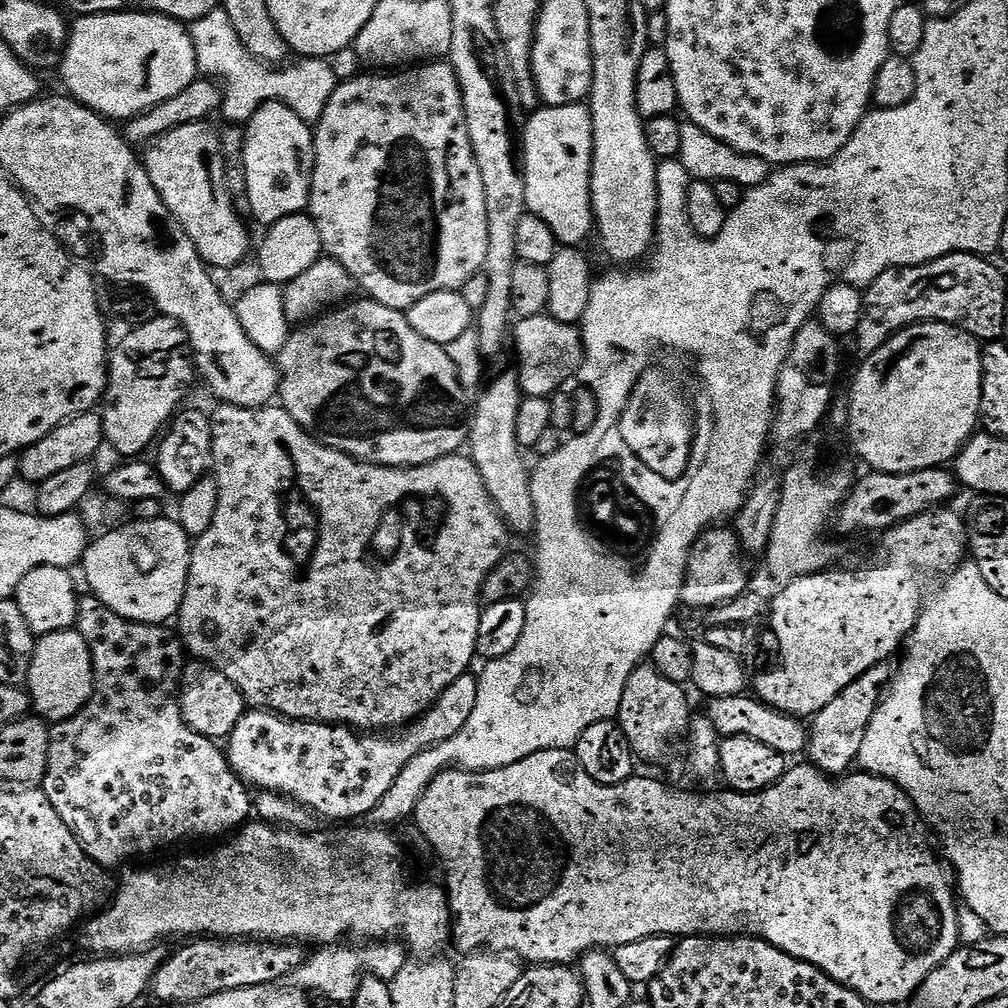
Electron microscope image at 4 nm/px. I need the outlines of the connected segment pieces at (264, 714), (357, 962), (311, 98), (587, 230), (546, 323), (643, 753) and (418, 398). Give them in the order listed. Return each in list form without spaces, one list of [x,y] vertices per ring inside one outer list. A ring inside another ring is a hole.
[[[466,674],[462,678],[454,678],[446,690],[416,720],[410,721],[399,730],[387,734],[373,734],[349,728],[343,724],[321,724],[315,720],[290,720],[287,716],[277,716],[267,710],[245,711],[243,718],[234,726],[234,730],[226,737],[226,755],[228,765],[245,784],[260,792],[274,792],[277,796],[286,796],[296,801],[301,808],[325,816],[336,822],[352,822],[355,816],[367,817],[382,802],[386,790],[394,786],[394,778],[402,774],[402,769],[410,758],[422,754],[422,750],[438,746],[438,742],[446,742],[446,738],[454,738],[466,722],[470,722],[470,714],[474,710],[474,701],[478,699],[478,679],[475,675]]]
[[[372,942],[368,948],[356,948],[351,952],[344,946],[324,946],[305,959],[298,970],[294,970],[290,977],[290,984],[293,988],[303,990],[305,993],[317,992],[336,1004],[351,1005],[352,995],[358,990],[361,980],[366,976],[376,976],[380,980],[391,981],[402,970],[402,966],[409,963],[410,956],[405,945],[400,942]]]
[[[223,10],[206,14],[206,18],[198,18],[191,24],[190,31],[199,75],[222,85],[222,116],[225,116],[225,121],[247,122],[262,105],[271,100],[290,106],[310,126],[315,126],[322,118],[326,102],[330,102],[338,83],[327,59],[300,58],[295,61],[297,64],[289,63],[283,70],[255,60],[246,46],[242,46],[238,34],[234,34],[234,26],[230,26],[230,18]]]
[[[587,103],[567,104],[557,108],[541,107],[533,111],[522,132],[522,171],[526,182],[527,211],[532,212],[550,230],[560,246],[580,246],[594,232],[592,214],[592,114]]]
[[[547,314],[526,318],[525,320],[517,319],[514,324],[514,340],[516,336],[516,364],[520,367],[518,379],[520,390],[524,396],[546,396],[553,397],[557,392],[565,387],[571,376],[579,369],[584,359],[584,341],[580,338],[579,327],[575,324],[563,324]]]
[[[645,662],[639,665],[626,678],[626,690],[622,690],[622,702],[616,715],[622,734],[632,747],[632,754],[637,761],[664,760],[672,743],[687,733],[694,715],[694,709],[688,705],[688,696],[685,685],[670,682],[651,663]]]
[[[360,298],[357,304],[353,302],[337,306],[303,325],[299,330],[293,331],[288,337],[286,346],[278,353],[278,367],[280,369],[279,403],[309,434],[315,436],[321,444],[353,456],[356,460],[364,460],[368,464],[381,464],[391,468],[413,468],[422,466],[426,462],[434,462],[443,456],[459,453],[465,447],[468,438],[466,427],[466,412],[464,416],[464,395],[466,389],[460,383],[458,374],[454,370],[454,362],[450,362],[447,347],[442,344],[430,342],[430,338],[422,338],[414,326],[410,326],[407,315],[399,308],[382,306],[377,300]]]

